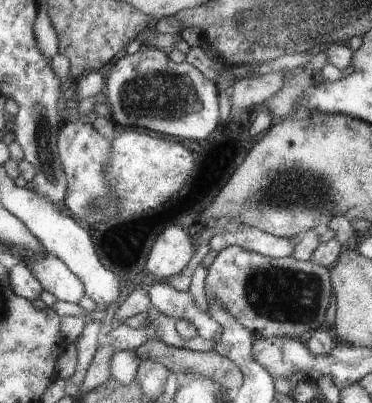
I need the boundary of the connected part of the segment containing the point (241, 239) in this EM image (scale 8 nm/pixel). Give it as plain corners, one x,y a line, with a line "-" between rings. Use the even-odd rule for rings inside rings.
243,224
238,225
235,233
224,229
219,232
208,241
208,249
213,253
220,252
227,246
239,246
270,258
287,258
294,250
294,245
289,243
288,238
278,238

